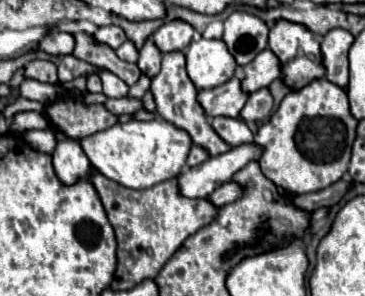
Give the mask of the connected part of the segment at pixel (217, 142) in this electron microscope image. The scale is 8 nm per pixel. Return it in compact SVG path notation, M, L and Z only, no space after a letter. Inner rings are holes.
M168 52L166 56L162 56L162 70L158 76L154 76L150 90L154 92L154 100L158 104L158 114L172 126L186 130L192 138L192 144L204 148L208 152L208 156L218 156L218 154L224 154L230 150L230 146L210 128L210 122L206 120L206 116L202 116L202 108L198 108L198 104L194 100L196 88L186 74L186 60L184 60L182 52Z

